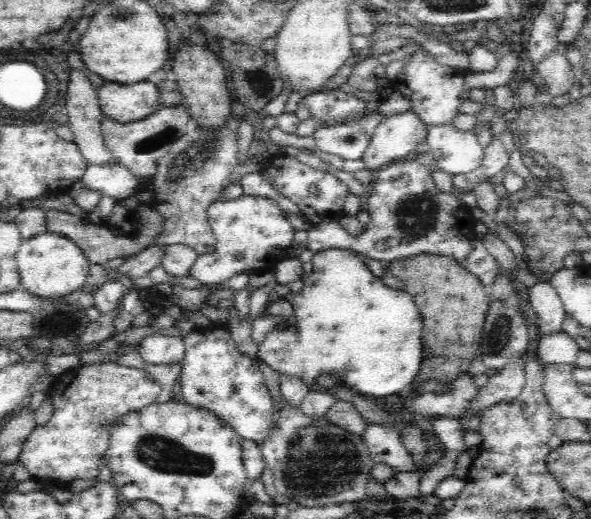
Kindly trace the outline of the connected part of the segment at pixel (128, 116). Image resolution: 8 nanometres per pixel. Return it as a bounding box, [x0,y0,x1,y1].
[97,82,160,123]

